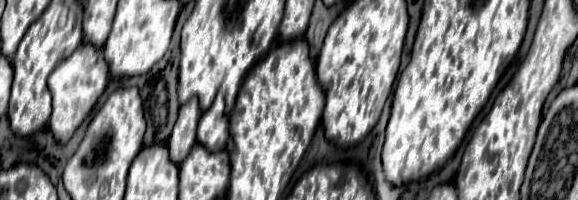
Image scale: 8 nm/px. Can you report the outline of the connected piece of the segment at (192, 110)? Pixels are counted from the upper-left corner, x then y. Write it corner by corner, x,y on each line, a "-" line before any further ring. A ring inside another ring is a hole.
191,98
185,106
181,106
177,124
175,124
173,134
167,142
169,152
171,152
171,162
181,164
187,158
187,154
191,152
191,148
197,144
199,116
201,116
201,110
199,110
197,98

